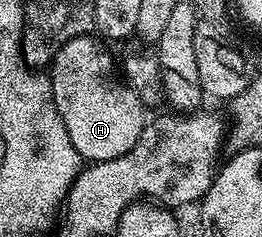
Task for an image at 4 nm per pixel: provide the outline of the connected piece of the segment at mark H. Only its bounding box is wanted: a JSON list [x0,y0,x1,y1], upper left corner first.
[48,35,148,163]

